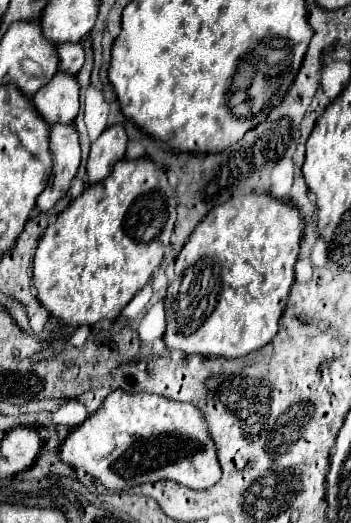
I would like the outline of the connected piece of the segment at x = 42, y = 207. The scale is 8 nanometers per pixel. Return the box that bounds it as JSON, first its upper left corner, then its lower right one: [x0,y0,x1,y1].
[36,124,80,212]

